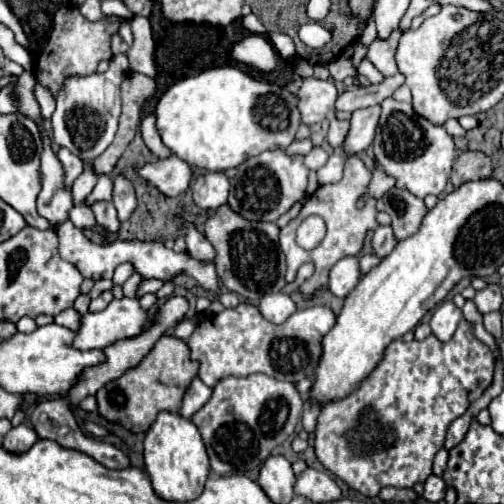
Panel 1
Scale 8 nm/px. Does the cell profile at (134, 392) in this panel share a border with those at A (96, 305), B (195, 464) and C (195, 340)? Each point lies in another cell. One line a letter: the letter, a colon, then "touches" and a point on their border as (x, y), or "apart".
A: apart
B: touches (157, 416)
C: touches (191, 358)

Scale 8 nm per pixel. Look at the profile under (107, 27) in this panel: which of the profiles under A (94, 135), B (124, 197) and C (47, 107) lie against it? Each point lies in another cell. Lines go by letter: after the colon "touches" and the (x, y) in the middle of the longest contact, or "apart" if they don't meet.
A: touches (70, 77)
B: apart
C: touches (47, 89)

